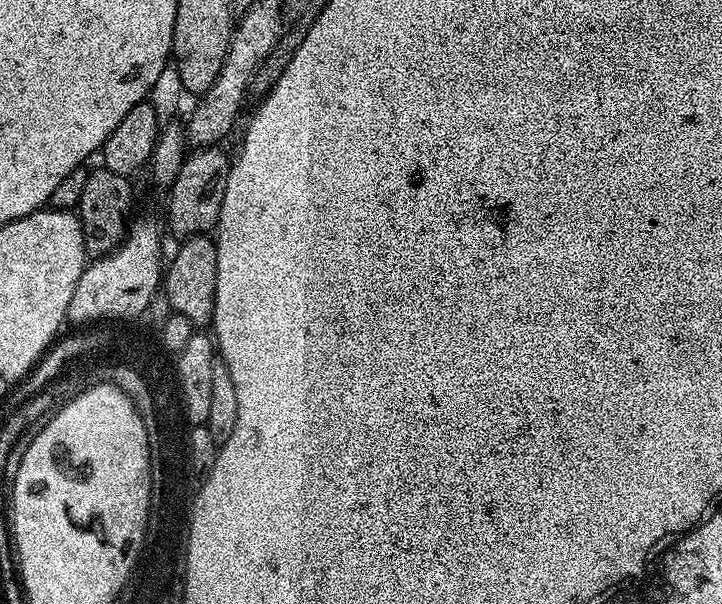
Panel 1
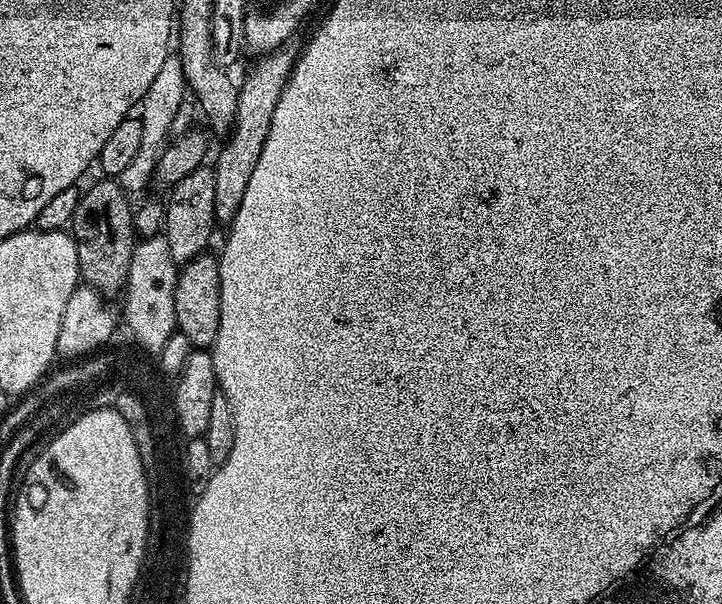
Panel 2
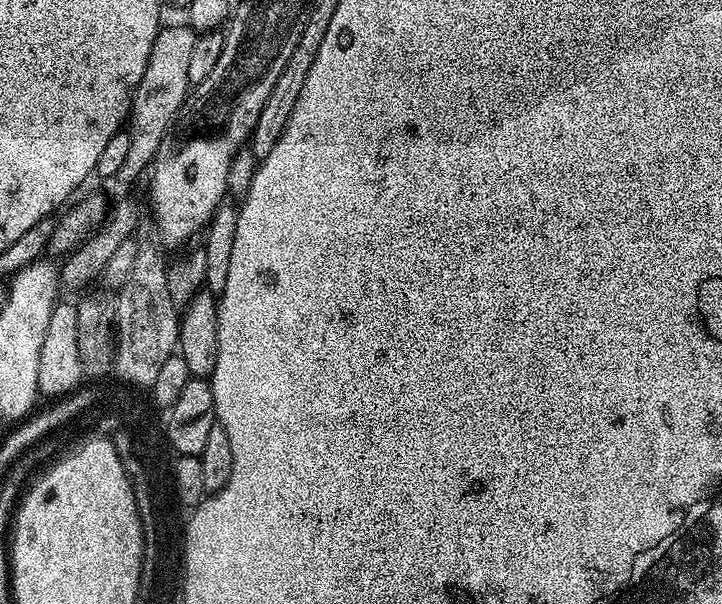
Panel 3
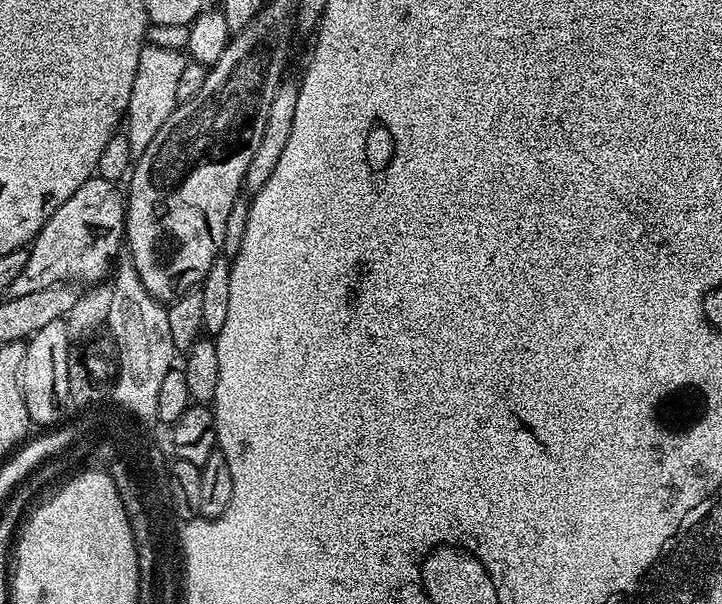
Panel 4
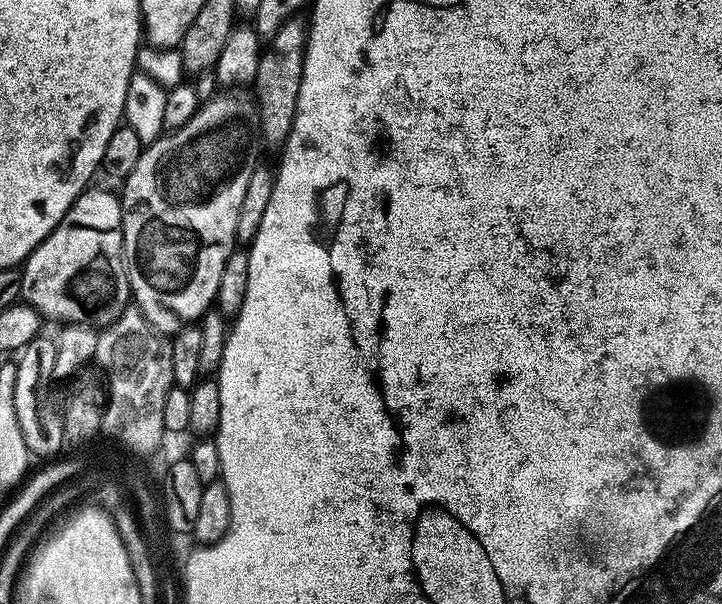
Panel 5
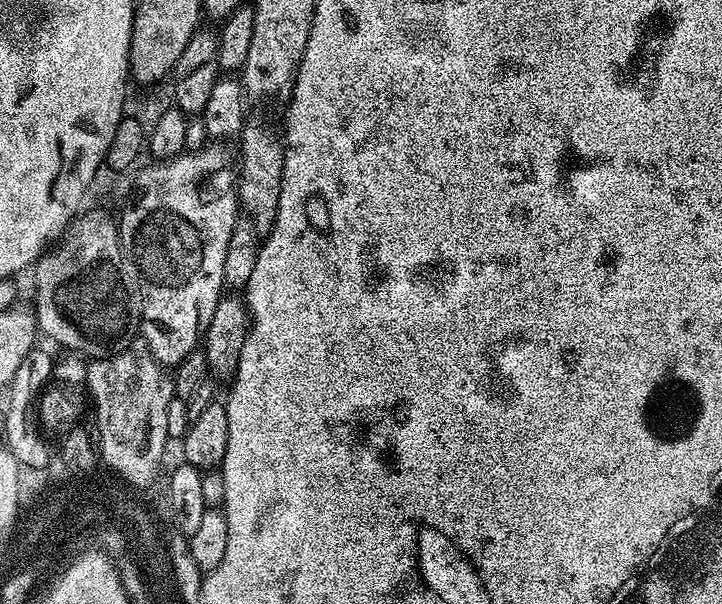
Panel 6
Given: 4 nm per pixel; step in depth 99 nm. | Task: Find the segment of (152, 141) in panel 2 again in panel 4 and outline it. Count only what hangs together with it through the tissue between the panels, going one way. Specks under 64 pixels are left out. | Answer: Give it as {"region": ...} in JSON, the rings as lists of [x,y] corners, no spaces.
{"region":[[[146,44],[139,54],[138,71],[134,76],[128,111],[124,118],[124,135],[130,142],[134,156],[145,152],[159,130],[169,120],[170,114],[179,103],[177,98],[179,75],[186,63],[185,55],[162,46]]]}

